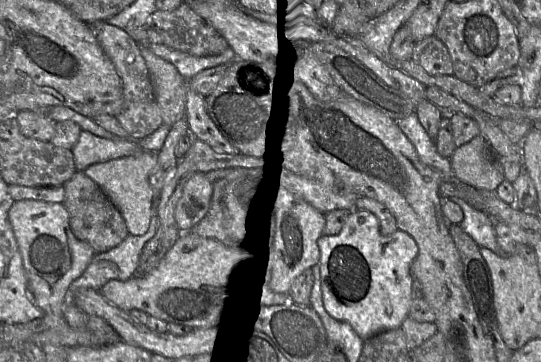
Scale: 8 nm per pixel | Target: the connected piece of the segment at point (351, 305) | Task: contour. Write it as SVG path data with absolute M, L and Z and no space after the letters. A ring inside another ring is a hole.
M354 211L339 234L323 235L318 240L323 305L327 313L338 321L348 323L364 341L381 332L400 328L408 316L413 299L411 265L418 254L414 239L397 230L390 236L382 236L377 217L369 211Z

